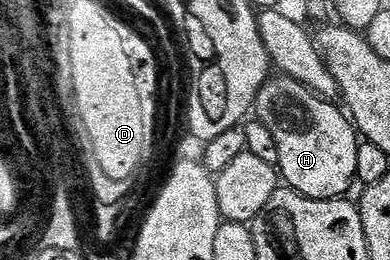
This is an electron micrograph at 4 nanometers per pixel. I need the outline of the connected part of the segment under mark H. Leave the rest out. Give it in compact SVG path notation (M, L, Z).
M277 74L269 77L260 92L256 94L254 104L255 118L274 137L278 145L278 175L292 190L306 197L315 199L339 199L349 194L352 183L357 182L358 149L362 139L356 130L356 124L343 110L336 108L337 104L331 99L325 99L317 91L310 90L306 85L289 77Z

